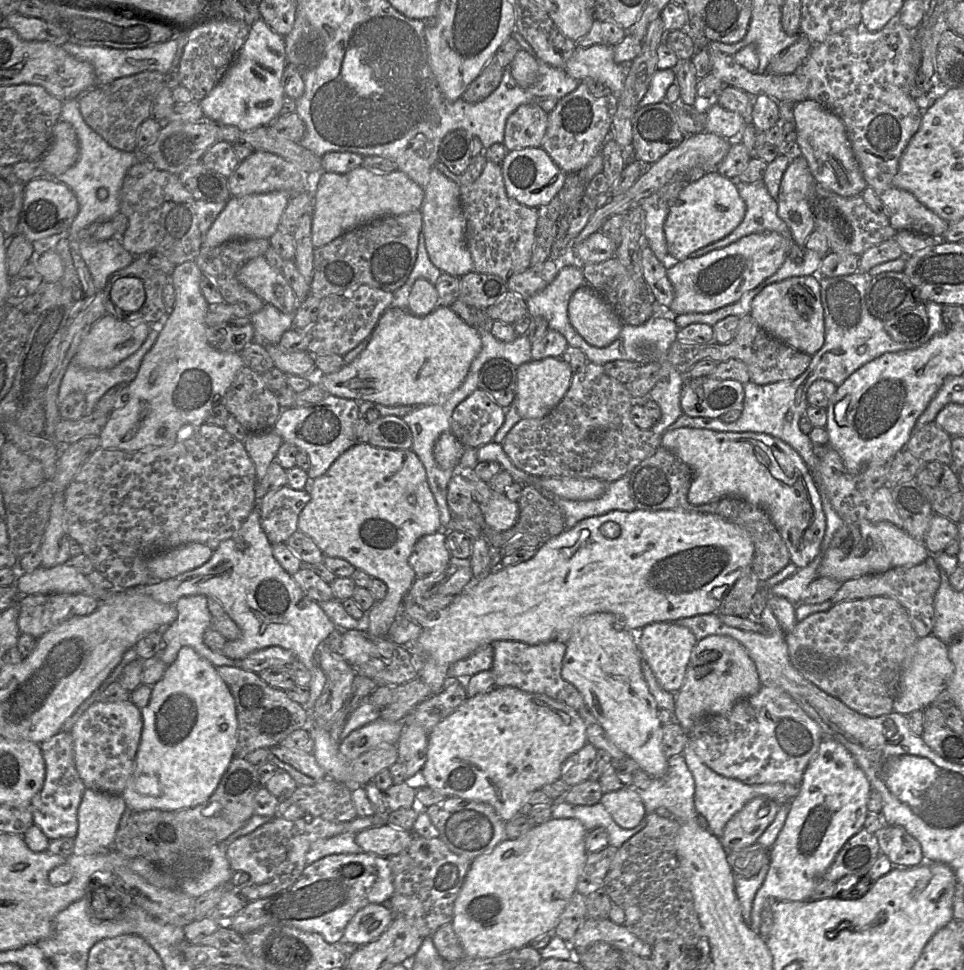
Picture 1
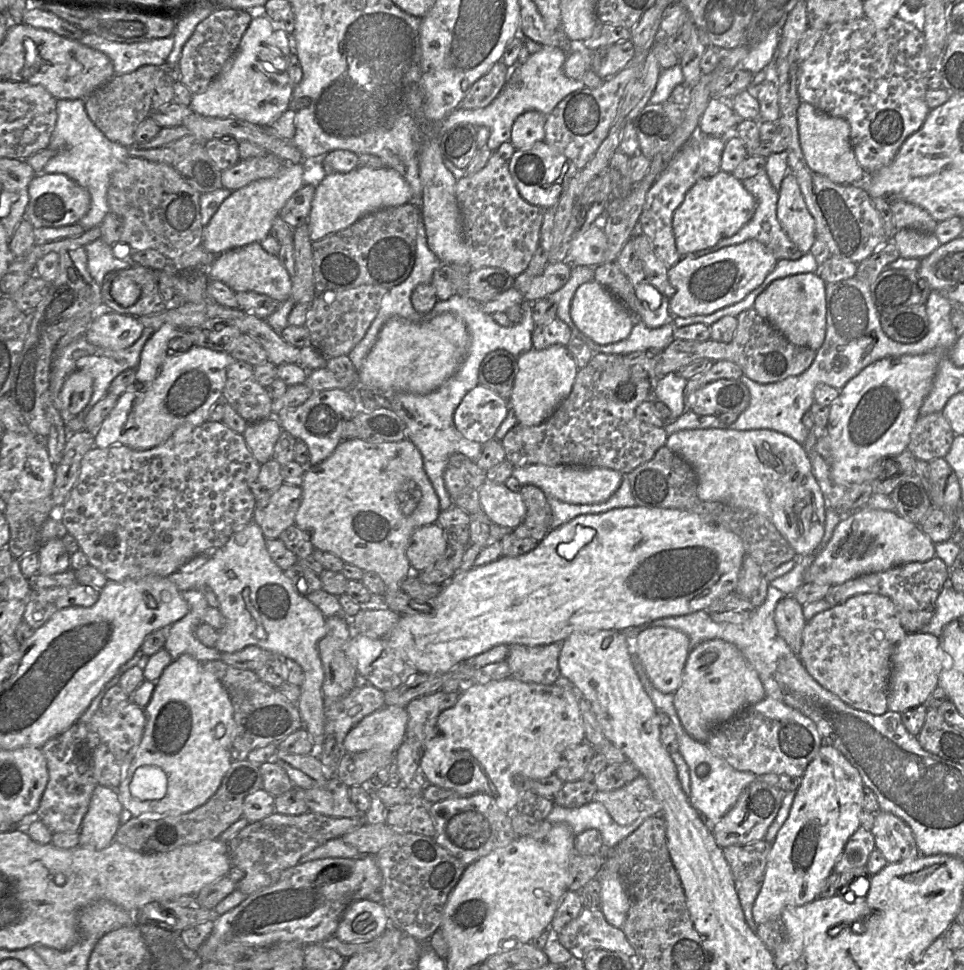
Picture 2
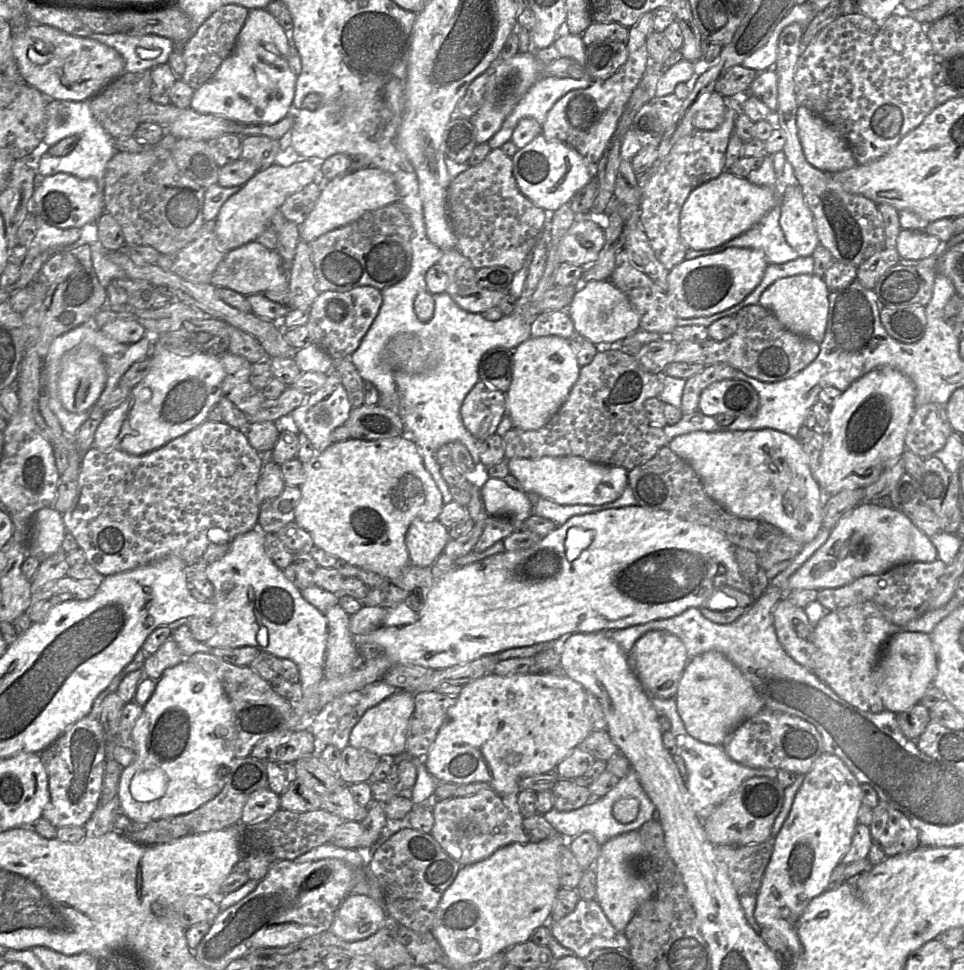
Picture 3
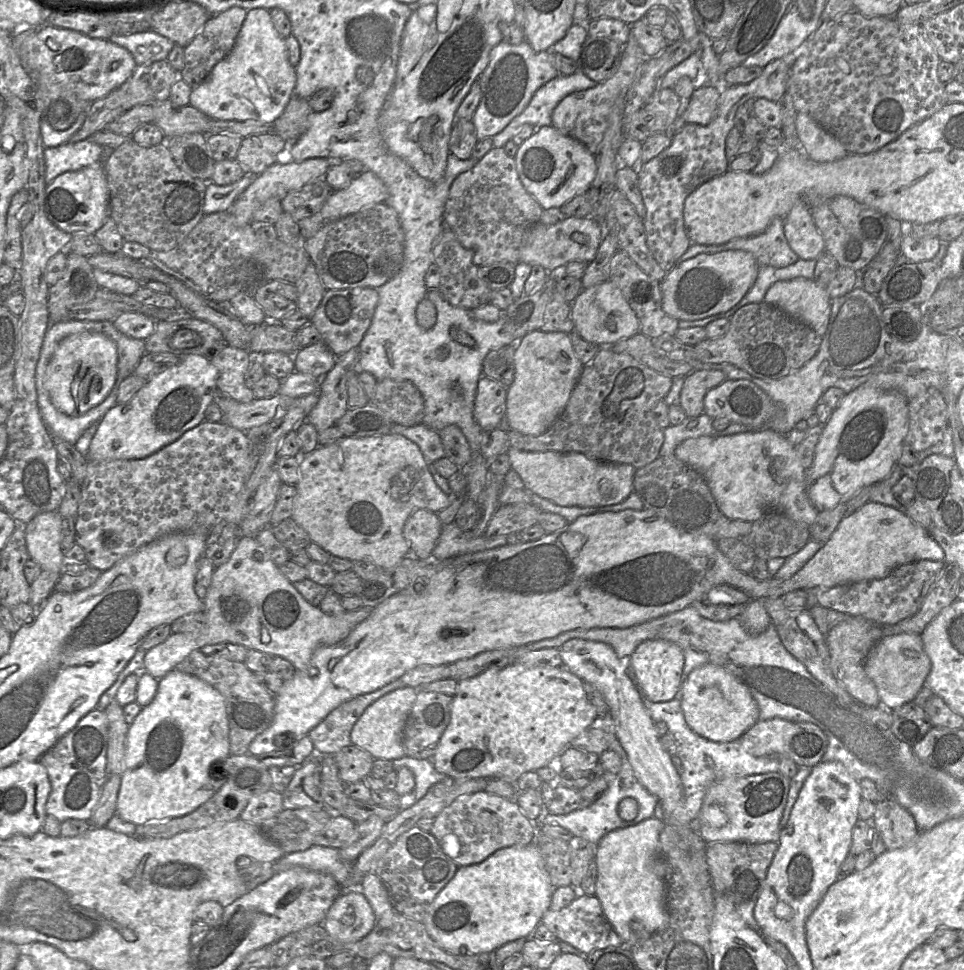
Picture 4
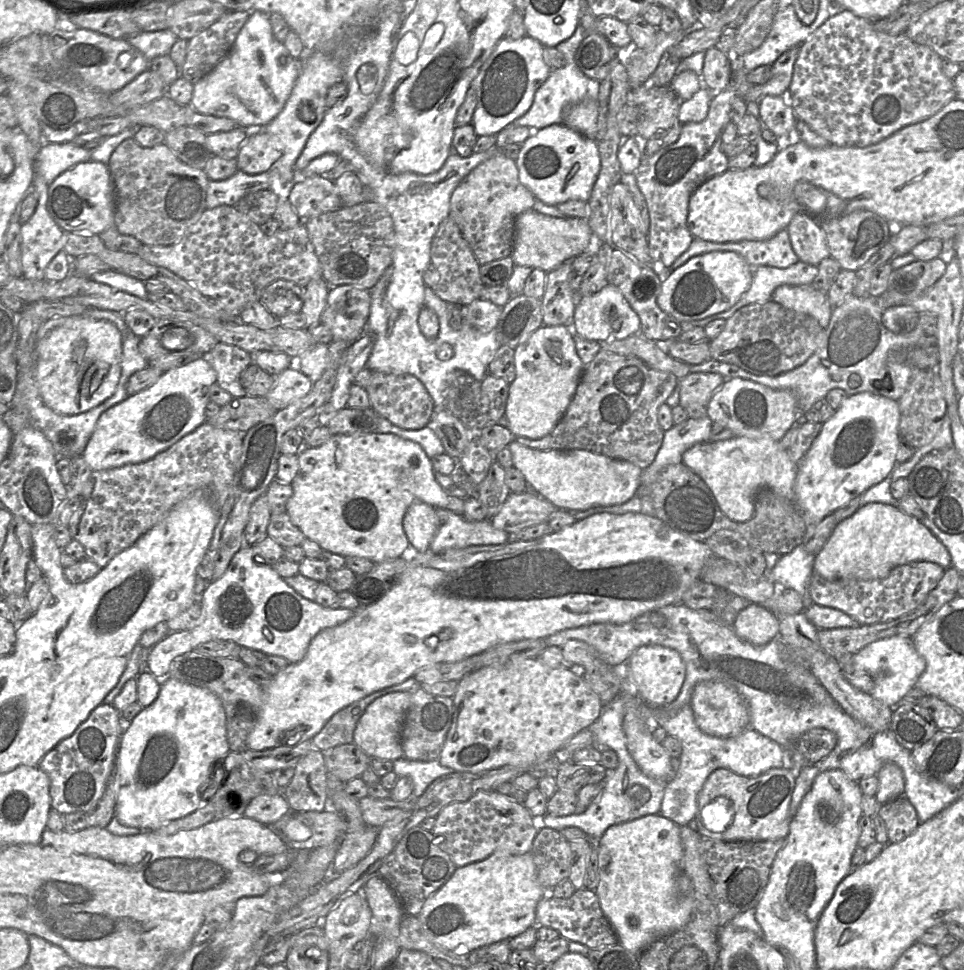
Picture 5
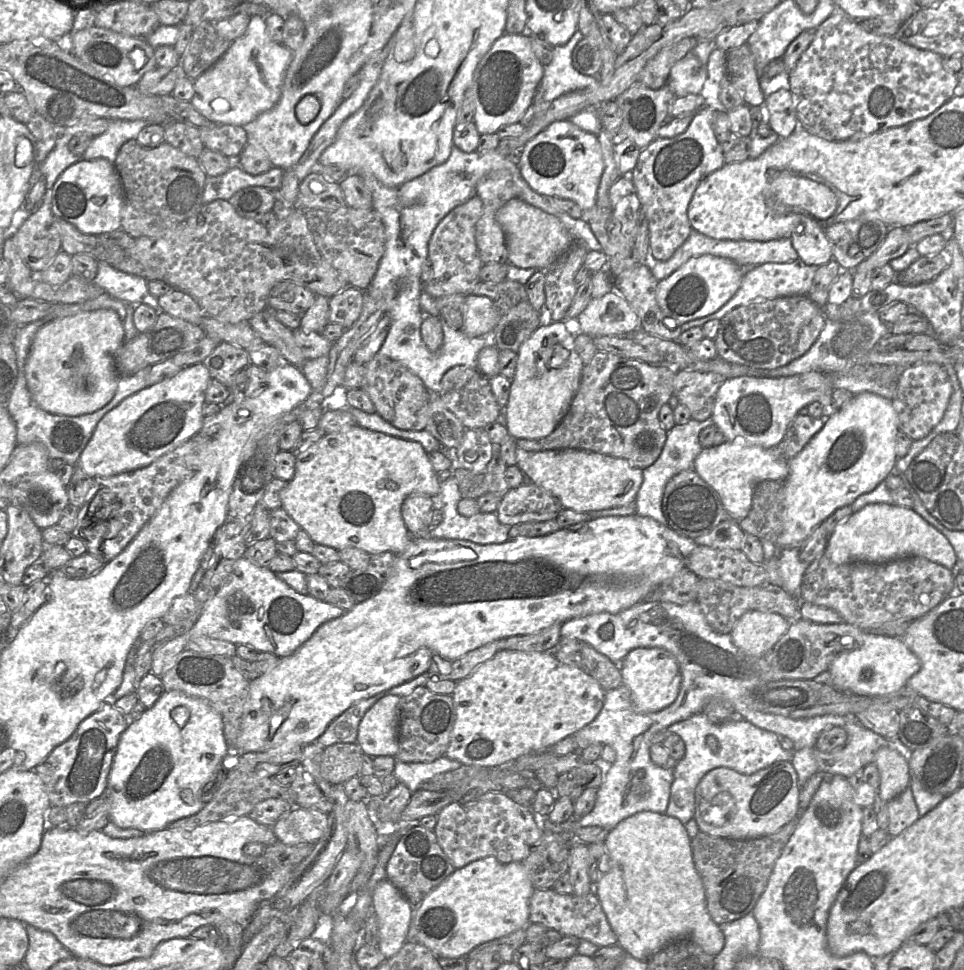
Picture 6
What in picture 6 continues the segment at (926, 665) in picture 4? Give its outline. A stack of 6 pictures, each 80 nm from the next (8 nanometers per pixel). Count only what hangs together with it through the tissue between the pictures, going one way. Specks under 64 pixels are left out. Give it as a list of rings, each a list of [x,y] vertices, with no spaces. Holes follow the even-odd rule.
[[[865,632],[863,645],[855,650],[839,654],[830,664],[823,680],[827,680],[840,691],[861,696],[887,695],[904,687],[910,677],[921,669],[919,658],[895,636],[877,635]],[[868,672],[870,678],[864,678]]]

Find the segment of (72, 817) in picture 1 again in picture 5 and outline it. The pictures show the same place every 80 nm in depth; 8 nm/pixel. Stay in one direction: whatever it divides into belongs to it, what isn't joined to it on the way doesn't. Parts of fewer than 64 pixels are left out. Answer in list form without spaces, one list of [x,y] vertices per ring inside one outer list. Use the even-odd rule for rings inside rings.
[[[101,703],[75,732],[58,743],[39,762],[50,779],[51,808],[65,815],[91,811],[103,795],[114,771],[121,735],[125,730],[122,714],[112,704]]]

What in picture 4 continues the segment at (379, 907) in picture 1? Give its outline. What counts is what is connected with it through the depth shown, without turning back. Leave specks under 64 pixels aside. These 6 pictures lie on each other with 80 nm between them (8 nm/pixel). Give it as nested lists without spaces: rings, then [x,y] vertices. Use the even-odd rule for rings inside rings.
[[[345,890],[328,910],[322,926],[335,940],[353,943],[367,936],[377,917],[366,897],[359,890]]]

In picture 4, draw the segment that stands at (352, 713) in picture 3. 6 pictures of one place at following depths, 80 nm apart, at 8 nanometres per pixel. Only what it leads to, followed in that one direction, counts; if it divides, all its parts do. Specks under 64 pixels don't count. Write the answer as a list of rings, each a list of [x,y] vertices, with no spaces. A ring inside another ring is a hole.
[[[398,679],[374,692],[354,697],[332,710],[308,734],[316,755],[335,755],[352,744],[351,731],[364,711],[379,698],[404,687],[406,685]]]

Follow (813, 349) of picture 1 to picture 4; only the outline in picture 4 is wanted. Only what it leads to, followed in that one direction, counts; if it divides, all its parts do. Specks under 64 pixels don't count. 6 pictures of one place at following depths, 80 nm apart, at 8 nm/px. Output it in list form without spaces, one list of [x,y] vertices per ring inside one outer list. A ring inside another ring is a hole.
[[[798,277],[772,284],[763,302],[802,321],[823,337],[829,324],[831,300],[826,287],[813,279]]]

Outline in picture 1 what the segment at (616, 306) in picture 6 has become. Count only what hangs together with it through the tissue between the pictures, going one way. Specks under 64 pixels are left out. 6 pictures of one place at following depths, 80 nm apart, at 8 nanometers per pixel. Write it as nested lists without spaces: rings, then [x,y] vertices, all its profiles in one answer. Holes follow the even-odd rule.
[[[587,284],[572,295],[568,317],[582,338],[595,347],[614,342],[624,325],[612,306]]]

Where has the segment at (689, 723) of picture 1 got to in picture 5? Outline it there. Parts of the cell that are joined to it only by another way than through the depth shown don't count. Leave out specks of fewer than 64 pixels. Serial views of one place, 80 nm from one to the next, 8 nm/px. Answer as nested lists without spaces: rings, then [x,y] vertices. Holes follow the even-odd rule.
[[[709,680],[698,683],[693,689],[689,705],[697,726],[708,735],[732,737],[750,727],[749,712],[743,698],[734,687],[725,682]]]

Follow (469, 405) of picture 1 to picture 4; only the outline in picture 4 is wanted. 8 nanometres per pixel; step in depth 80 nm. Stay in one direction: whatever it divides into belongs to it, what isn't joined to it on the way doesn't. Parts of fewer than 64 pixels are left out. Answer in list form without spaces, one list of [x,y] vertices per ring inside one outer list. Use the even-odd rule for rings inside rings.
[[[488,377],[480,378],[473,417],[483,431],[490,431],[499,426],[502,417],[506,414],[507,390]]]

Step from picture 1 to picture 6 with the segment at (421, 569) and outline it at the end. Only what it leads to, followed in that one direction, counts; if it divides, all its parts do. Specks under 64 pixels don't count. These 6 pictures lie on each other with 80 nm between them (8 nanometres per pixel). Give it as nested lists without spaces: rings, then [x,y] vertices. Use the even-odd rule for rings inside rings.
[[[412,493],[403,501],[402,517],[413,539],[422,539],[429,536],[433,508],[434,497],[421,493]]]

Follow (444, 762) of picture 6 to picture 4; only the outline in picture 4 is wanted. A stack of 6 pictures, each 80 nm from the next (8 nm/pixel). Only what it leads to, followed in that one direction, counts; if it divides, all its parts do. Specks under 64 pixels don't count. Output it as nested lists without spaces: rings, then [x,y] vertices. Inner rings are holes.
[[[405,755],[402,758],[392,761],[393,769],[398,771],[401,767],[409,768],[415,778],[415,792],[416,800],[423,798],[428,790],[435,784],[444,780],[447,776],[438,772],[431,760],[418,760]]]

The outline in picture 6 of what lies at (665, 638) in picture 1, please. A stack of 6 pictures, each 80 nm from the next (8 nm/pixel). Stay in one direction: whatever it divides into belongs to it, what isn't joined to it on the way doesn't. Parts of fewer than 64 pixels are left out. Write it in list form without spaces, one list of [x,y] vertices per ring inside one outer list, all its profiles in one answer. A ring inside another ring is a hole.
[[[636,648],[620,663],[623,684],[631,692],[633,707],[641,713],[655,712],[672,704],[680,690],[682,675],[675,656],[663,648]]]

